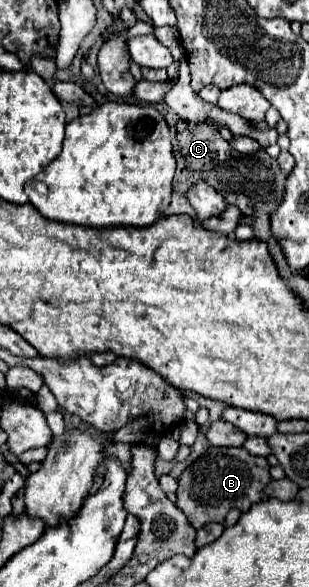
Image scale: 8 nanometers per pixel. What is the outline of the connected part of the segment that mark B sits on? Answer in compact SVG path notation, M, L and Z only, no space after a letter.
M210 447L178 479L178 509L188 517L190 525L200 529L206 523L224 523L226 513L238 507L242 513L262 499L264 487L270 483L268 463L264 457L250 455L244 447Z

